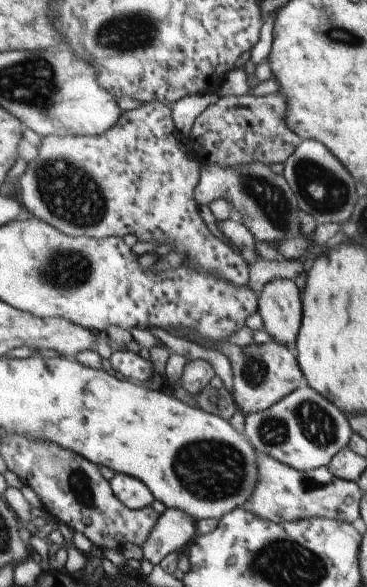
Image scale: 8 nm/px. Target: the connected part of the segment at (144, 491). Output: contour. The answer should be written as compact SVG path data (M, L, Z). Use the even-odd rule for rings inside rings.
M115 473L110 479L117 499L131 509L143 509L155 501L156 496L141 479L123 473Z

